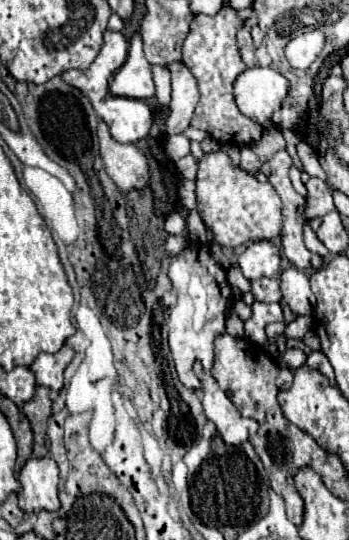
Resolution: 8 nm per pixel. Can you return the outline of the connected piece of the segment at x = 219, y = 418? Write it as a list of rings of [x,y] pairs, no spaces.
[[[199,361],[195,362],[193,370],[203,384],[205,414],[211,422],[215,422],[225,444],[239,446],[239,444],[247,442],[249,434],[258,429],[258,423],[254,419],[244,418],[239,414],[239,410],[235,408],[231,398],[225,394],[225,390],[219,388],[217,380],[209,372],[203,372]]]

